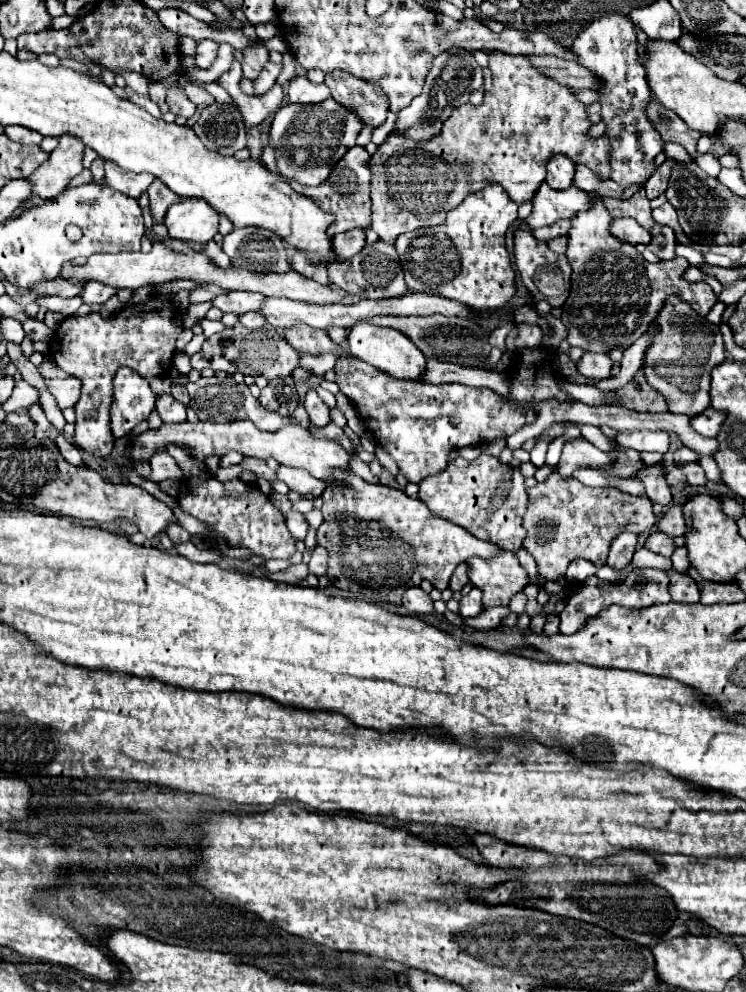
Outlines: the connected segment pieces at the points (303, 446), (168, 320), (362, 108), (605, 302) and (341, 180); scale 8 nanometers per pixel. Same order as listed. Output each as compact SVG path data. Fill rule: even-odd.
M240 419L240 421L226 421L226 423L216 423L216 421L198 421L198 423L162 423L160 429L148 429L140 435L128 435L126 441L130 443L130 461L150 461L154 453L166 451L168 445L176 445L180 449L188 449L194 453L198 459L206 457L224 457L228 451L238 451L242 455L250 455L256 459L276 459L282 465L288 467L302 467L316 475L316 479L328 481L330 479L330 469L340 467L346 469L348 461L352 459L340 443L332 439L316 439L312 437L306 429L300 425L286 425L278 429L276 433L262 431L258 429L252 421Z
M152 285L156 295L140 305L130 305L120 309L114 317L104 319L96 313L84 317L68 317L64 319L50 339L50 355L56 365L68 375L80 379L82 395L74 405L76 409L76 445L92 455L110 455L114 447L114 435L110 431L110 393L112 393L112 377L122 365L130 365L146 379L166 375L172 367L172 357L176 351L176 339L182 333L178 307L158 289L160 285Z
M332 71L326 75L326 85L332 89L332 99L352 107L360 119L364 119L364 125L378 127L386 121L388 105L380 91L376 91L370 83L364 83L346 71Z
M590 193L590 197L590 207L572 219L572 229L568 233L566 257L572 265L572 285L564 303L562 321L570 329L566 339L572 347L598 353L608 353L614 347L630 347L648 331L656 311L660 311L668 295L680 295L700 315L706 315L714 307L716 295L708 283L688 283L682 279L682 273L690 265L684 257L658 263L620 261L620 257L628 255L628 245L608 231L612 215L608 213L602 197L598 193ZM610 257L616 257L618 263L614 261L614 265L608 265L612 261Z
M352 147L346 151L346 155L334 165L328 181L316 185L316 187L306 187L300 185L296 179L290 179L290 185L294 187L294 191L312 197L324 211L334 215L334 223L332 227L328 227L328 235L336 235L336 233L344 233L348 229L356 229L356 227L370 227L370 169L368 169L368 161L370 155L364 147Z

